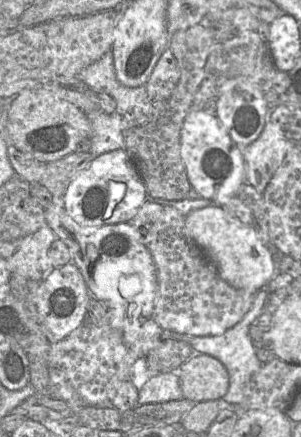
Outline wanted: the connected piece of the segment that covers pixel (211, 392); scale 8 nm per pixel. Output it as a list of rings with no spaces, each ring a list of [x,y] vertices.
[[[196,353],[178,369],[183,396],[193,402],[219,400],[229,388],[229,374],[215,357]]]

